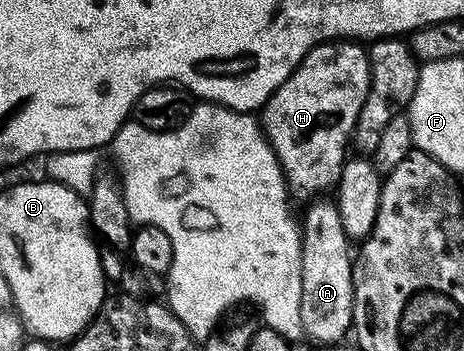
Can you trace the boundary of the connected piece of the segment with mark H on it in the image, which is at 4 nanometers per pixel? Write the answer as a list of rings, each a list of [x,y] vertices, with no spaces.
[[[355,41],[318,43],[261,108],[261,126],[283,167],[292,200],[311,201],[334,188],[349,158],[357,113],[369,93],[369,61]]]

